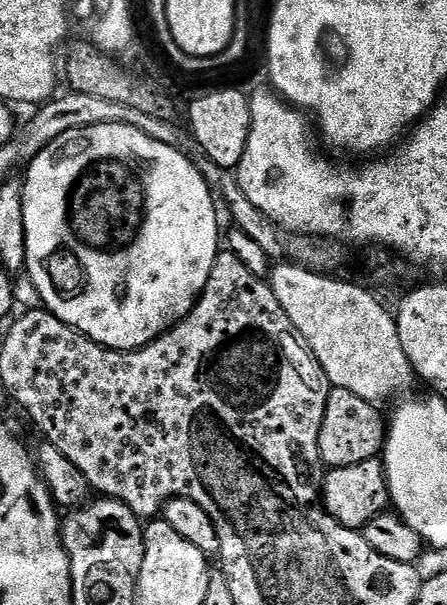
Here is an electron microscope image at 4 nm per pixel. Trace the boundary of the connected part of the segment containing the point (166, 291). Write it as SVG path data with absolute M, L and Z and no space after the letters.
M104 123L91 125L87 129L71 129L71 133L63 133L58 139L51 141L47 149L43 149L34 157L25 173L25 179L23 178L27 229L25 266L35 289L39 289L42 295L44 306L55 317L59 317L59 321L74 327L79 333L94 339L108 350L136 351L138 347L152 343L160 335L171 330L176 323L189 316L211 277L219 244L217 244L217 207L213 204L214 192L199 173L199 169L195 169L193 162L183 152L176 151L171 145L163 145L163 141L155 141L155 137L147 137L147 133L131 125Z

